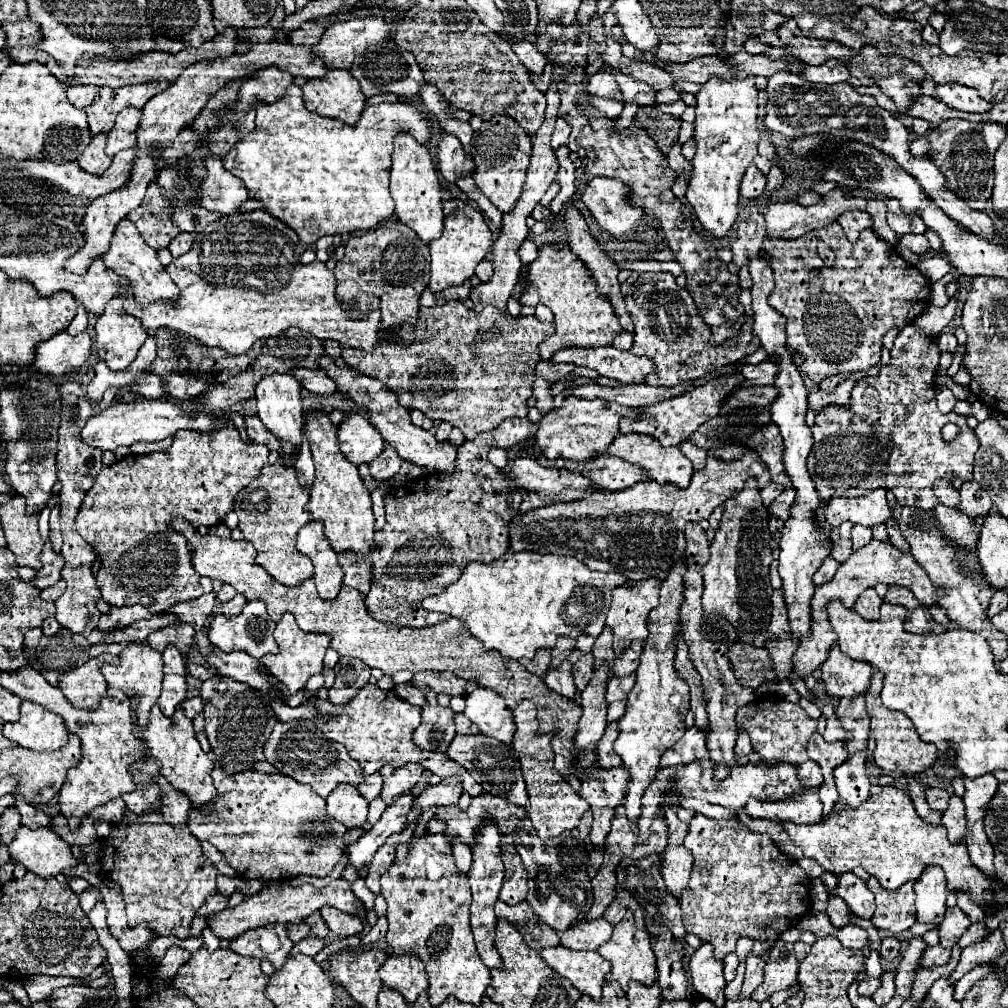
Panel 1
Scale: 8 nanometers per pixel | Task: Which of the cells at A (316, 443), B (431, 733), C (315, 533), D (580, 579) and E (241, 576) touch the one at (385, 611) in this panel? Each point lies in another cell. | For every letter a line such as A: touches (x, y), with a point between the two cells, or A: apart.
A: touches (371, 545)
B: apart
C: apart
D: touches (453, 583)
E: touches (395, 623)

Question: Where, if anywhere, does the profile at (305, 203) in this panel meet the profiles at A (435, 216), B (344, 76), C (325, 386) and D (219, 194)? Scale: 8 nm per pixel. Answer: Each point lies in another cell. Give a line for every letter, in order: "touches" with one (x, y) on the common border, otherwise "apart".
A: touches (391, 164)
B: touches (329, 117)
C: apart
D: touches (234, 175)

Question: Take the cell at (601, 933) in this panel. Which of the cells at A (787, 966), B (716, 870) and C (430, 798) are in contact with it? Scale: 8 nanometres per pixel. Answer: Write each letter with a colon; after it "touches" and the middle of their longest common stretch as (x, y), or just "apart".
A: apart
B: apart
C: apart

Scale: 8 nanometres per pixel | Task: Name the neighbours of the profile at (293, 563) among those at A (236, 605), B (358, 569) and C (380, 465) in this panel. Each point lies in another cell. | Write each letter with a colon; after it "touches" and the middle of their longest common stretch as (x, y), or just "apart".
A: apart
B: apart
C: apart

